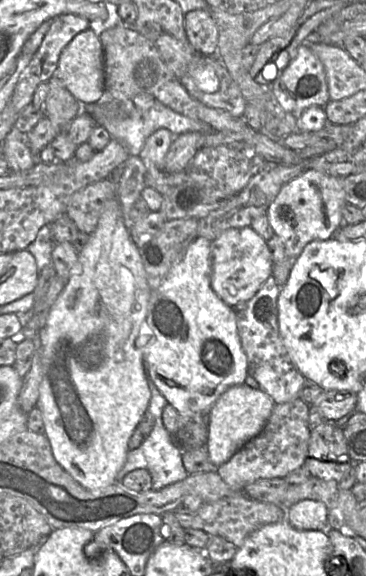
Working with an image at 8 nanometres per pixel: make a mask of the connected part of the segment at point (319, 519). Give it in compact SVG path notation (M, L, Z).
M301 500L286 511L286 519L297 530L321 530L327 525L328 508L320 501Z

